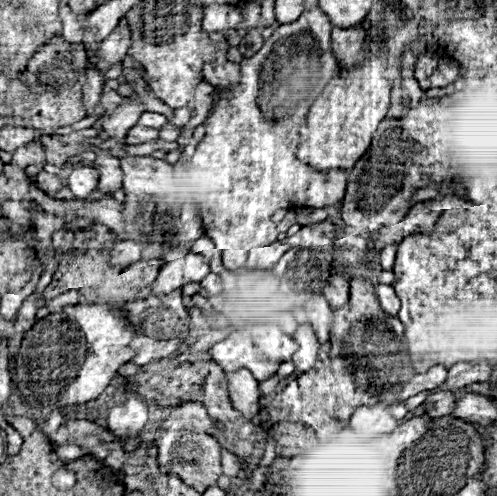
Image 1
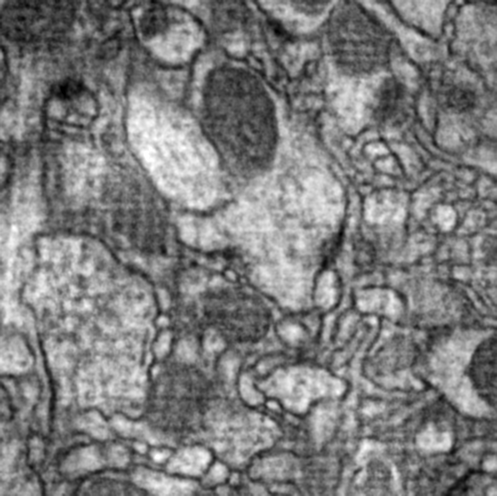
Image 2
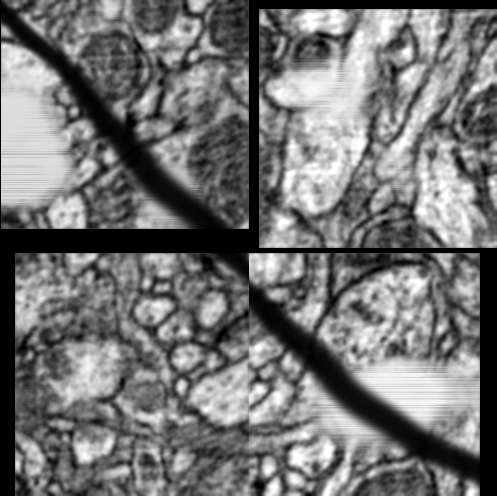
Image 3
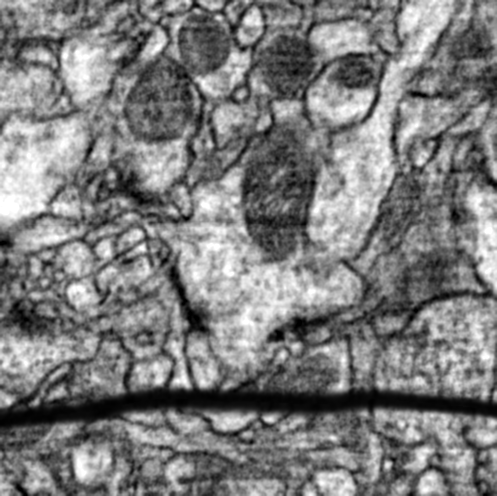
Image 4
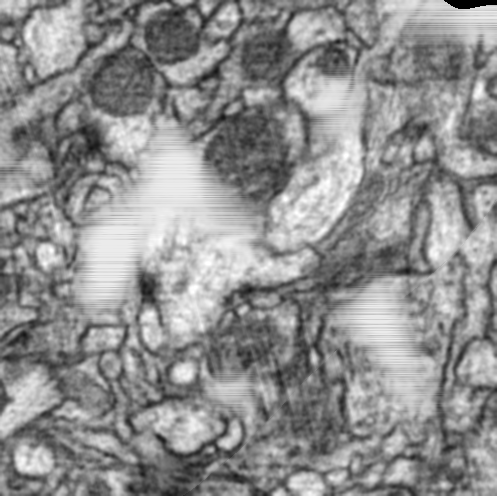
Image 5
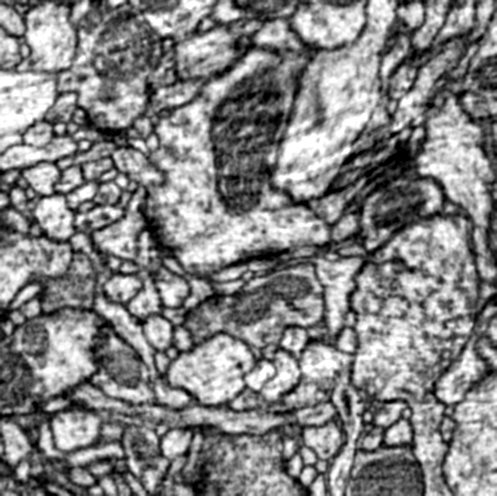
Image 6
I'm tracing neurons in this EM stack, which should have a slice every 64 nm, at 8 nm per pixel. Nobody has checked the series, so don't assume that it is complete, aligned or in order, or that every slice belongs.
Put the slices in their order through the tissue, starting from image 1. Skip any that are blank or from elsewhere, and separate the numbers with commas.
1, 2, 5, 4, 6, 3

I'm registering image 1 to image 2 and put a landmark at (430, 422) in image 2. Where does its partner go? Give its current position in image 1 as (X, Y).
(130, 396)

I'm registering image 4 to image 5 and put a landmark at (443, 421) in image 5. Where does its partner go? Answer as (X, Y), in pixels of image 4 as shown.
(478, 432)

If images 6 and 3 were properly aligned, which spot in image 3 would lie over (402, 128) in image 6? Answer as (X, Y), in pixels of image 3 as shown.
(397, 174)

